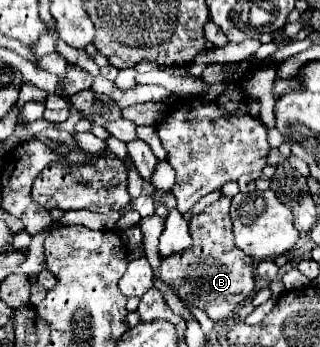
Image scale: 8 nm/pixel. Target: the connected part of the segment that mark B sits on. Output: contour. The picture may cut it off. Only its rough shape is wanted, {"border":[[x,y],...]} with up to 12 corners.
{"border":[[230,198],[190,222],[192,246],[160,258],[182,304],[226,320],[256,294],[234,246]]}

